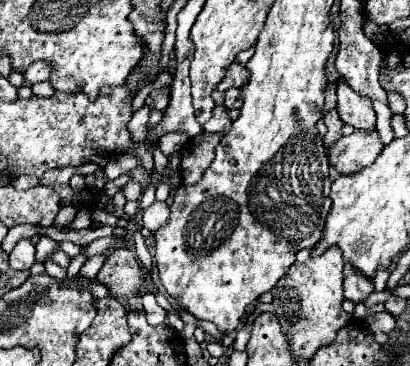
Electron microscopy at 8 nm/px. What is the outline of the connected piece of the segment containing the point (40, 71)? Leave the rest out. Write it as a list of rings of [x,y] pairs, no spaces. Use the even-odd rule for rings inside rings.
[[[37,61],[33,63],[27,71],[25,71],[25,79],[29,85],[37,83],[37,81],[49,81],[51,77],[51,63],[45,63],[45,61]]]

